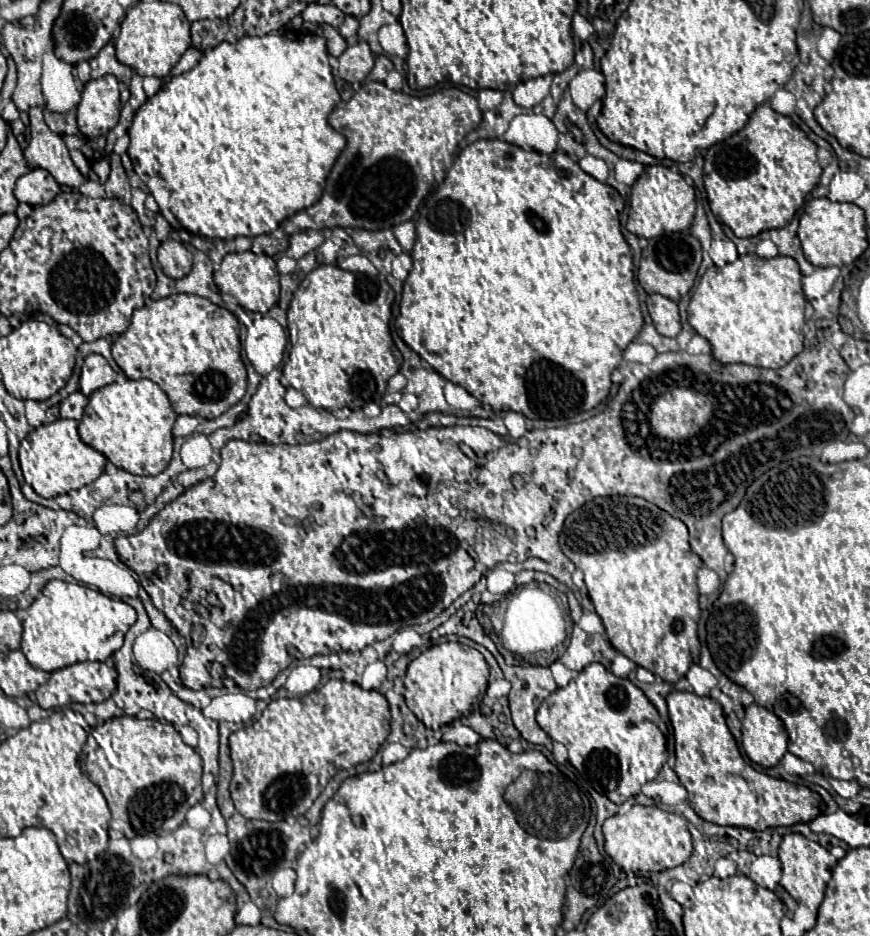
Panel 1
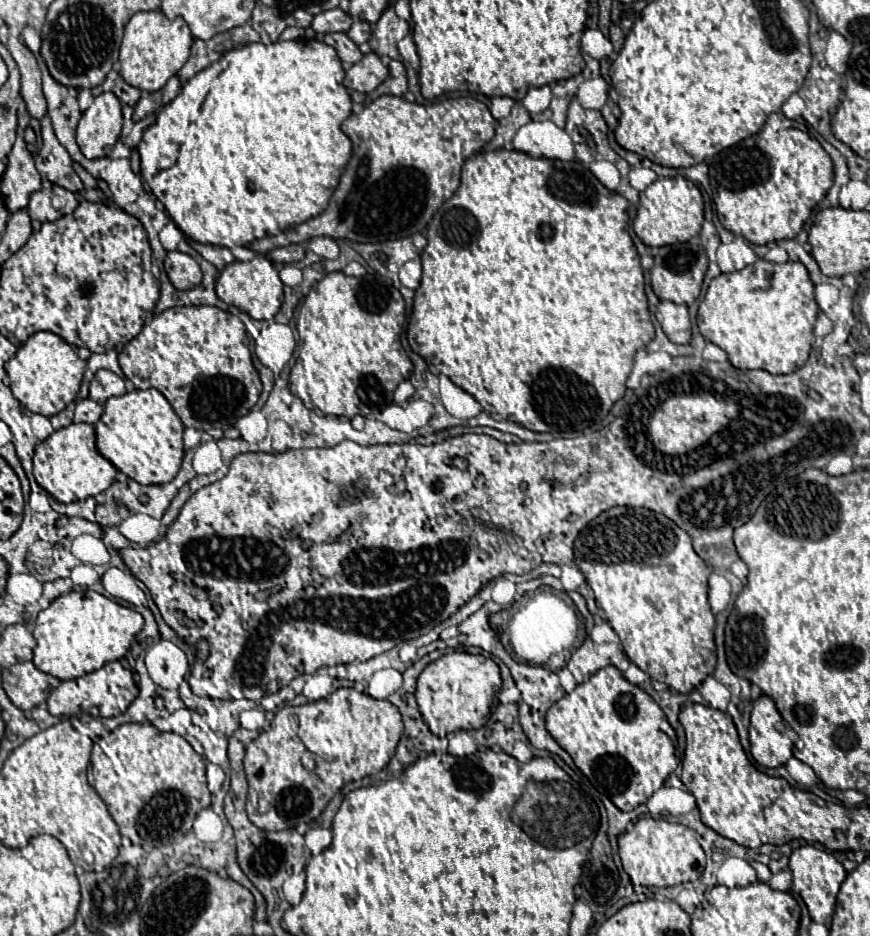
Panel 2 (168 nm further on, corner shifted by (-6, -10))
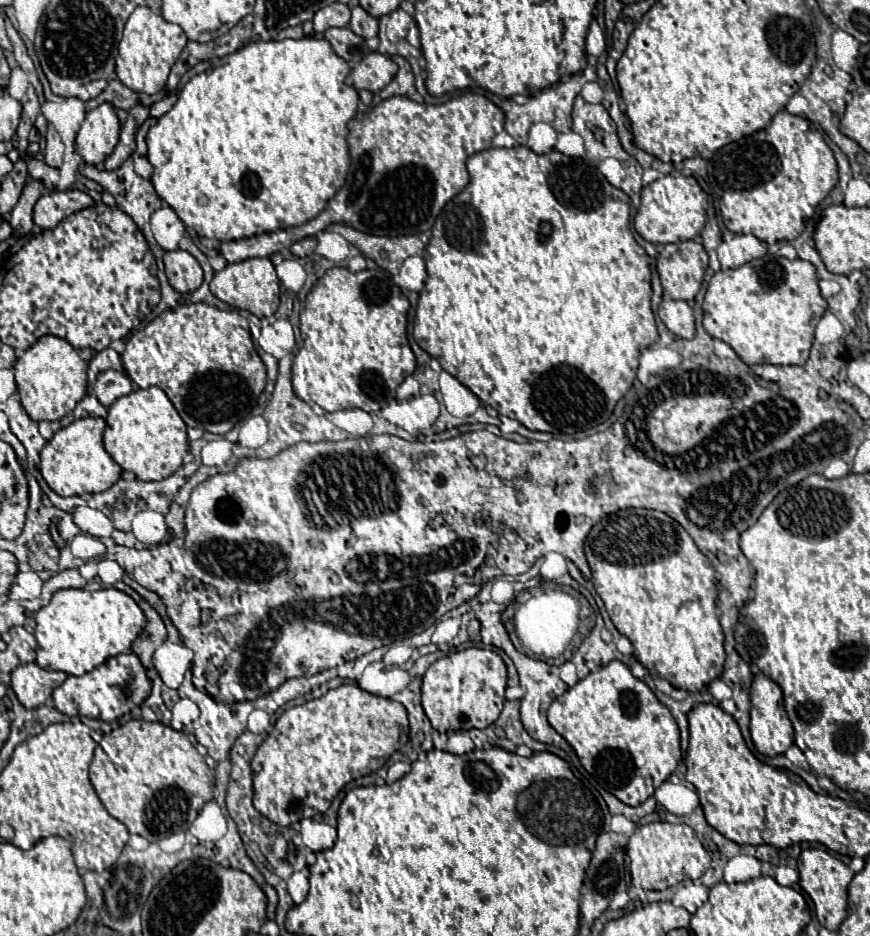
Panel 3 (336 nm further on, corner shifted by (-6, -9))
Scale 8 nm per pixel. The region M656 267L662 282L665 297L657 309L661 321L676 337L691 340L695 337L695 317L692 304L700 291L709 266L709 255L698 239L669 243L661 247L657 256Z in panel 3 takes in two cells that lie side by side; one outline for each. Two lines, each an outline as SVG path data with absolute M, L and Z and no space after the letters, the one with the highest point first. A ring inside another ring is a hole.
M695 239L663 245L656 259L664 295L694 304L709 266L709 255L701 242Z
M665 296L659 307L657 315L672 334L687 340L695 337L695 317L691 304Z

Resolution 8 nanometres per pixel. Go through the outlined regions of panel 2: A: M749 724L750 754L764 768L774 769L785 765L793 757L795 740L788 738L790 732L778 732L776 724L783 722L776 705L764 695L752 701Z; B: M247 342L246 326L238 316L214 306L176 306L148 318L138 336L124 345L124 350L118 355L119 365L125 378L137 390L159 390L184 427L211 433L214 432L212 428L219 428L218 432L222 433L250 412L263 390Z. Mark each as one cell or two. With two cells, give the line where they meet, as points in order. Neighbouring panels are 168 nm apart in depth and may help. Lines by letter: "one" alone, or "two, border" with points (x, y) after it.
A: one
B: one

